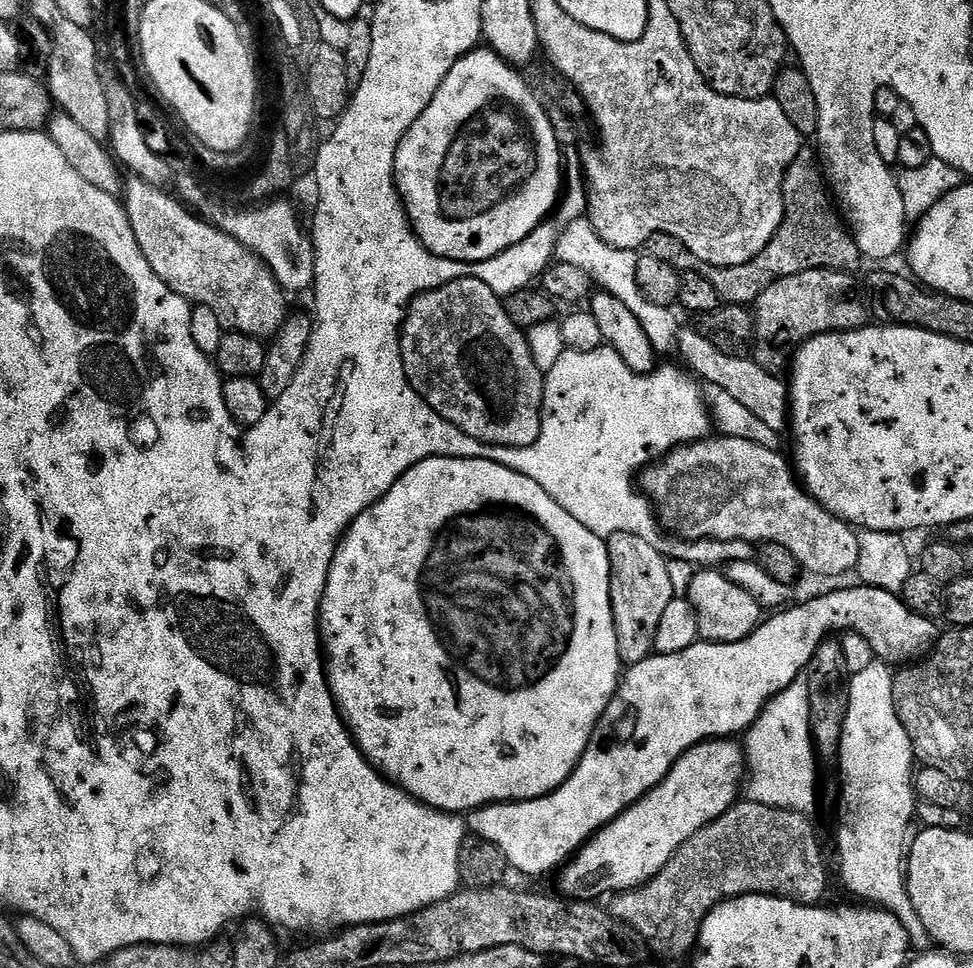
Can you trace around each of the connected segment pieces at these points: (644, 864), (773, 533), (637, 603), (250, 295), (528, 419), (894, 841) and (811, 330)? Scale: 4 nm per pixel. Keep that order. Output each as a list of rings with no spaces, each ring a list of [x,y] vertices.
[[[721,738],[719,740],[705,740],[702,744],[695,744],[692,749],[686,754],[682,754],[678,758],[678,762],[670,769],[666,774],[666,778],[656,788],[652,788],[649,792],[636,804],[631,804],[628,808],[625,808],[621,816],[616,816],[610,823],[604,828],[601,828],[567,864],[563,865],[559,869],[558,877],[560,876],[560,888],[559,891],[563,893],[565,897],[571,898],[577,902],[596,902],[599,901],[599,896],[605,896],[605,898],[611,897],[613,894],[619,894],[621,892],[630,892],[634,888],[641,888],[646,882],[650,882],[653,878],[660,873],[666,866],[666,862],[670,862],[670,858],[674,858],[681,846],[689,840],[694,834],[698,834],[698,830],[702,830],[710,822],[714,822],[722,814],[726,814],[732,809],[733,804],[737,803],[739,794],[742,792],[742,785],[746,780],[746,769],[744,760],[743,747],[735,739]]]
[[[708,436],[700,441],[689,445],[680,445],[672,449],[660,461],[650,466],[641,473],[640,488],[648,496],[655,508],[659,521],[667,528],[678,530],[677,535],[681,539],[689,542],[693,540],[745,540],[747,544],[759,546],[759,544],[777,544],[780,548],[785,548],[802,567],[808,572],[813,572],[816,576],[840,576],[843,572],[851,573],[858,562],[858,538],[851,524],[845,524],[837,516],[832,516],[820,505],[815,498],[808,495],[803,487],[798,483],[794,475],[794,468],[787,459],[783,460],[783,455],[774,450],[766,450],[763,446],[755,445],[754,442],[741,440],[740,438],[728,436]]]
[[[619,532],[607,537],[606,543],[612,567],[610,598],[618,640],[618,654],[621,665],[631,666],[653,655],[652,643],[660,616],[674,598],[672,572],[668,569],[669,561],[665,553],[661,552],[657,545],[646,542],[634,534]]]
[[[135,178],[129,181],[129,184],[127,181],[122,188],[124,213],[128,216],[130,226],[134,230],[134,238],[142,254],[148,259],[150,266],[158,274],[158,278],[162,278],[162,282],[166,282],[170,290],[174,290],[193,305],[201,304],[214,310],[214,314],[218,314],[220,324],[225,330],[251,336],[255,329],[252,327],[255,326],[257,320],[260,323],[258,332],[261,337],[275,337],[284,325],[284,321],[288,319],[290,309],[284,301],[286,293],[274,278],[272,271],[249,248],[242,246],[242,242],[227,236],[221,228],[208,223],[195,211],[189,210],[179,199],[176,201],[174,197],[167,196],[168,192],[163,187],[155,188],[154,185],[148,185]]]
[[[467,276],[466,278],[458,278],[454,282],[446,282],[441,288],[420,293],[412,301],[408,315],[404,317],[404,326],[400,333],[400,352],[404,356],[404,369],[408,375],[408,381],[412,383],[416,394],[421,396],[441,418],[454,426],[458,426],[470,438],[481,440],[484,444],[493,444],[503,448],[525,448],[533,444],[538,438],[540,415],[544,409],[545,373],[541,372],[535,365],[525,329],[514,326],[514,322],[510,322],[510,314],[506,314],[503,299],[494,290],[490,290],[490,286],[486,286],[486,282],[482,282],[473,276]]]
[[[873,662],[866,666],[860,673],[851,677],[848,686],[848,713],[844,719],[844,733],[840,739],[840,751],[838,753],[838,761],[840,760],[840,776],[844,779],[844,805],[840,808],[840,825],[836,828],[836,860],[840,863],[840,880],[853,892],[856,896],[861,896],[861,901],[867,902],[872,906],[879,906],[883,911],[892,912],[904,924],[904,929],[908,931],[908,939],[911,947],[916,950],[924,950],[929,947],[928,931],[926,926],[922,926],[922,922],[918,918],[918,914],[914,910],[914,906],[908,897],[908,882],[906,879],[906,849],[910,844],[910,832],[908,836],[908,827],[912,824],[912,815],[916,812],[916,804],[918,805],[918,793],[914,787],[914,768],[912,772],[912,760],[914,761],[914,753],[912,750],[912,739],[910,734],[906,734],[906,730],[902,726],[902,722],[896,713],[896,703],[894,702],[894,690],[892,689],[892,678],[894,672],[887,663]]]
[[[823,268],[790,274],[790,278],[782,278],[771,284],[754,305],[756,363],[767,365],[768,360],[775,358],[776,348],[791,349],[827,332],[853,332],[865,327],[870,320],[870,304],[862,291],[861,281],[859,284],[854,277],[852,272]]]

